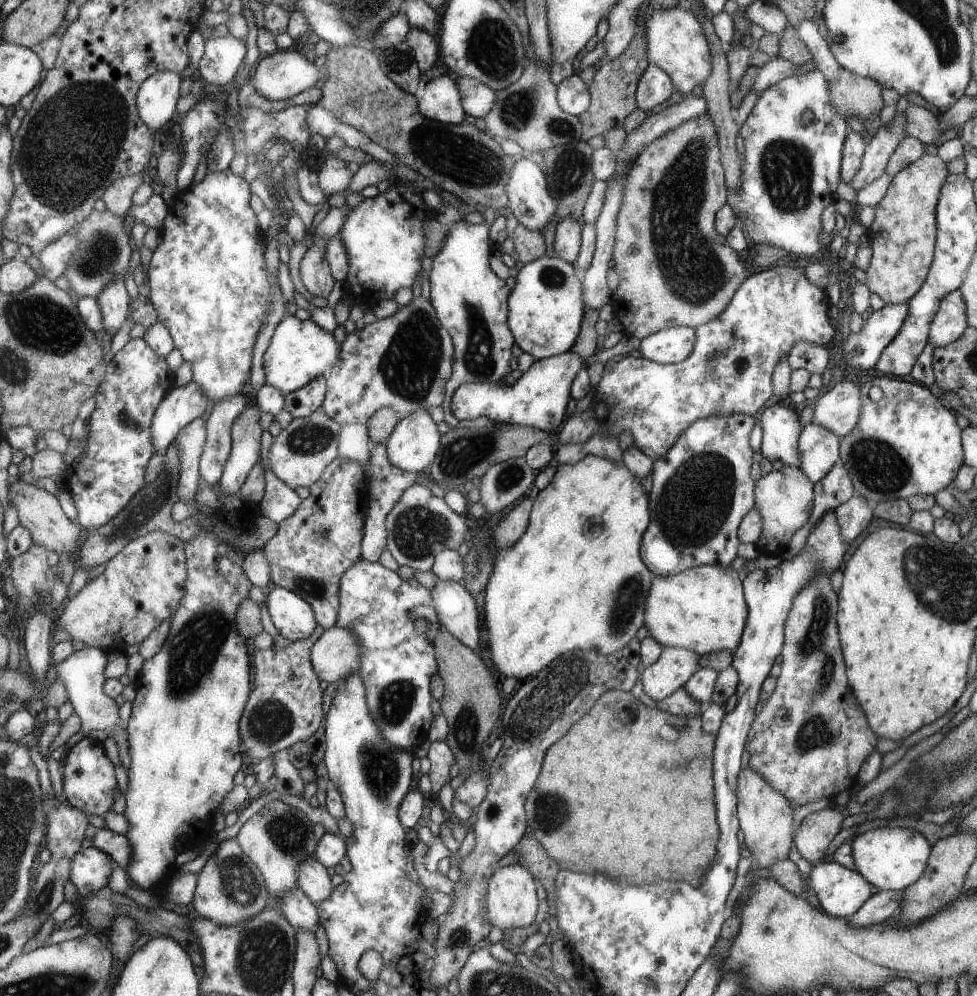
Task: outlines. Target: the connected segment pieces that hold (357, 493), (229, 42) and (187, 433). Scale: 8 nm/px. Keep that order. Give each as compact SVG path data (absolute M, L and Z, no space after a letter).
M339 454L324 470L324 474L309 486L309 495L300 500L295 512L278 524L277 532L263 544L263 556L269 564L272 587L281 587L300 595L316 614L317 626L331 629L340 608L339 586L341 574L361 558L363 528L368 510L368 478L361 466Z
M227 34L223 38L209 37L204 40L204 52L198 63L203 83L225 85L233 79L245 56L245 40L237 40Z
M200 417L187 422L171 442L171 446L175 446L180 455L181 471L177 496L178 501L183 504L189 504L191 500L194 502L197 492L198 462L206 437L205 422Z

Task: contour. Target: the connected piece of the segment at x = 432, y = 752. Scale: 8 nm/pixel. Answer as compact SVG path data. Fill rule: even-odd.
M433 741L428 747L426 757L430 762L428 770L430 795L435 799L441 786L450 780L449 768L454 764L455 756L445 741Z

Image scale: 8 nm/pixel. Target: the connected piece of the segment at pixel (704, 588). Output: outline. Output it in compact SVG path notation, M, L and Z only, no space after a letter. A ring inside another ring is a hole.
M699 565L671 576L654 576L645 602L644 626L649 636L668 647L693 650L697 655L713 651L734 652L748 618L743 582L730 567Z

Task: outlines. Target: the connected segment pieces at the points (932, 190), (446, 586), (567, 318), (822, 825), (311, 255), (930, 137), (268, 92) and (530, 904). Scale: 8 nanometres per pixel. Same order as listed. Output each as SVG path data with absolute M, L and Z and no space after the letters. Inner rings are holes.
M923 153L891 177L885 196L874 206L873 221L866 228L872 253L865 270L865 284L884 305L908 301L925 280L935 246L935 207L947 174L945 162L937 155Z
M438 579L431 592L441 628L455 635L469 650L483 656L479 648L479 616L468 591L458 581Z
M545 254L517 267L515 283L509 297L509 330L516 338L517 346L523 353L530 354L535 360L552 357L569 351L580 334L580 324L584 318L584 304L582 300L582 284L579 284L572 263Z
M830 806L804 816L794 836L795 848L801 858L815 866L817 860L825 854L825 846L839 832L841 822L843 814Z
M317 238L303 254L299 262L298 273L301 284L313 296L327 298L334 280L325 262L325 242L327 238Z
M908 103L904 110L907 137L915 137L922 143L933 144L933 140L943 134L943 130L939 130L937 116L934 116L930 111L912 103Z
M279 49L273 54L260 56L253 65L249 86L253 86L255 92L267 100L283 100L314 86L319 80L320 65L321 61L307 61L297 51Z
M519 863L497 867L489 878L488 889L485 892L486 918L489 918L490 925L501 931L509 928L529 928L537 912L535 892L537 890L533 884L533 876L527 867Z

